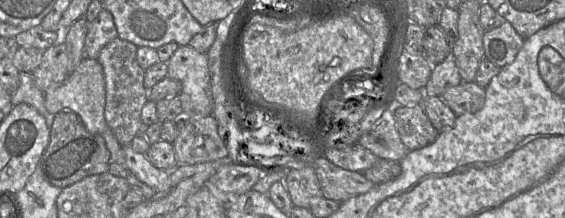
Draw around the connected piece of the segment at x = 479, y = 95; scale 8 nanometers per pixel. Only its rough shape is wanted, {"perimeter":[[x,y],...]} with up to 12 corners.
{"perimeter":[[461,82],[440,96],[456,116],[483,107],[485,88]]}

